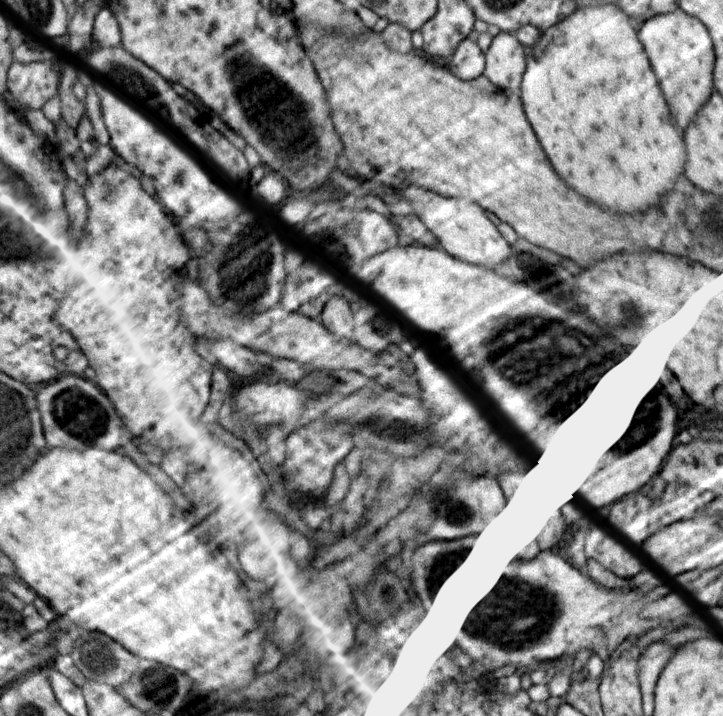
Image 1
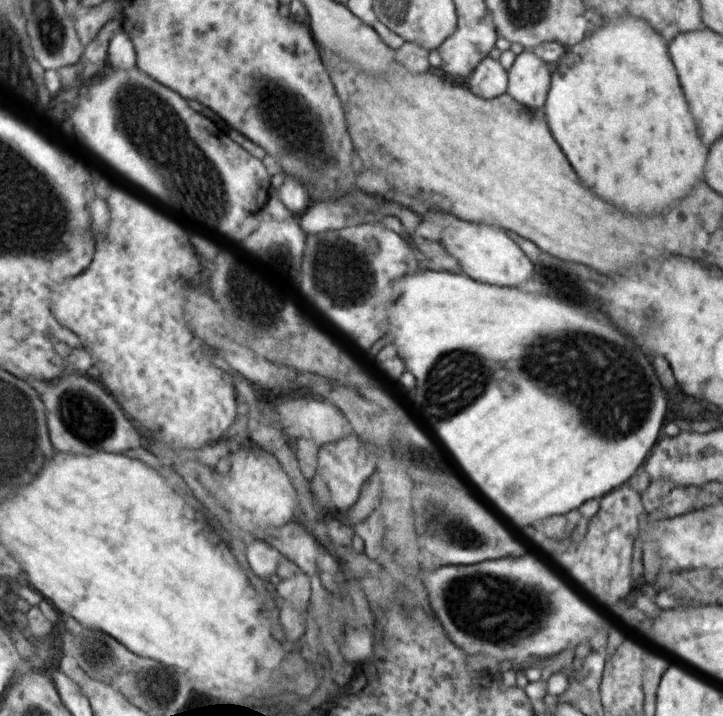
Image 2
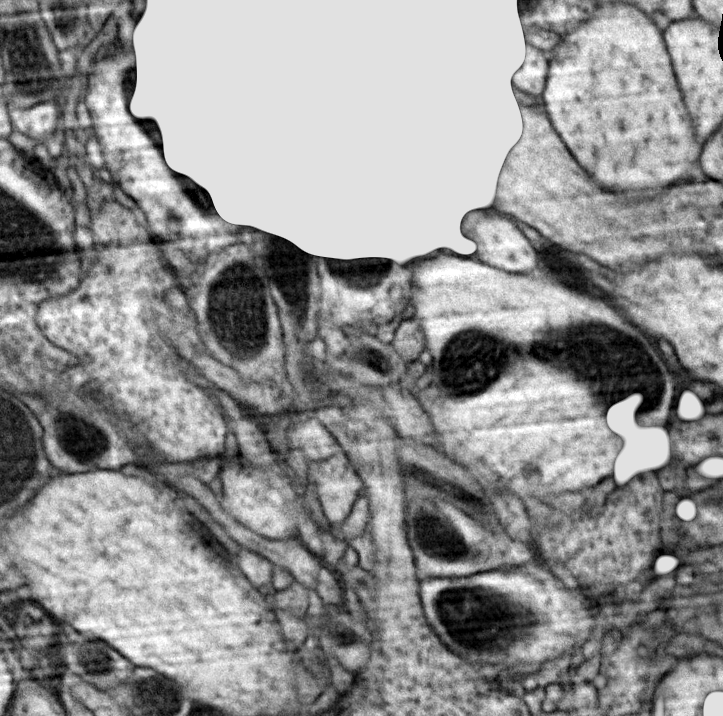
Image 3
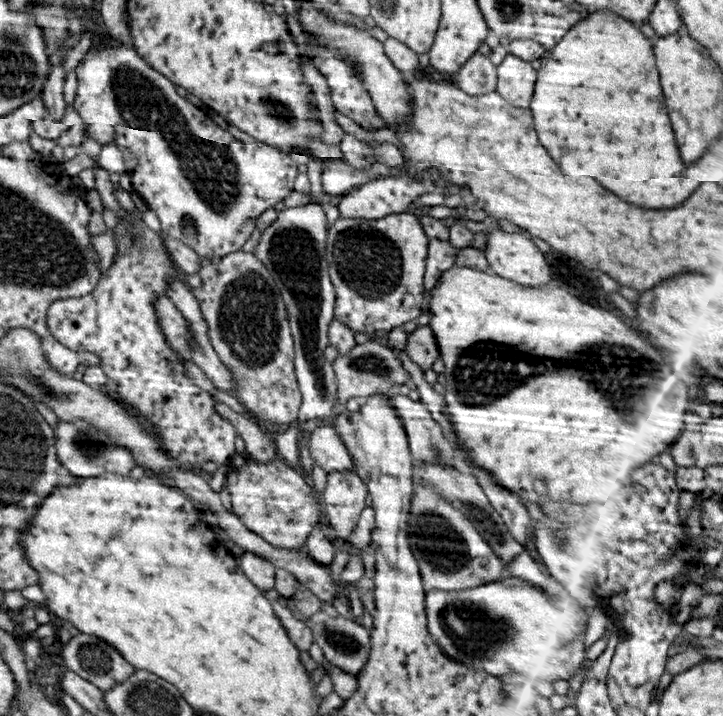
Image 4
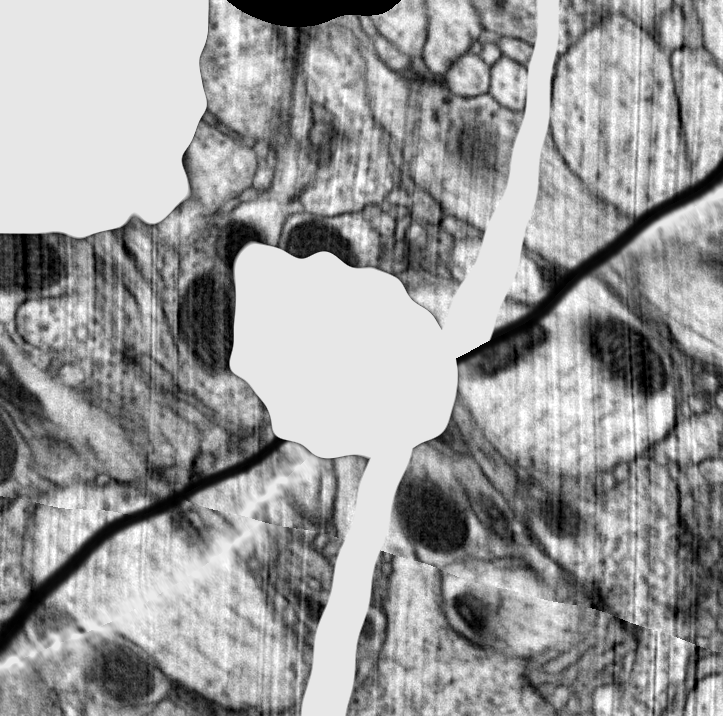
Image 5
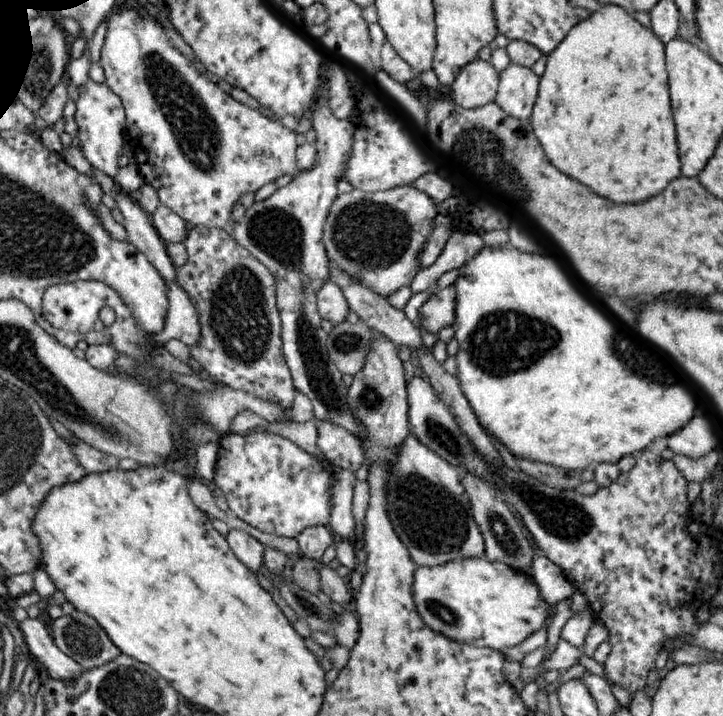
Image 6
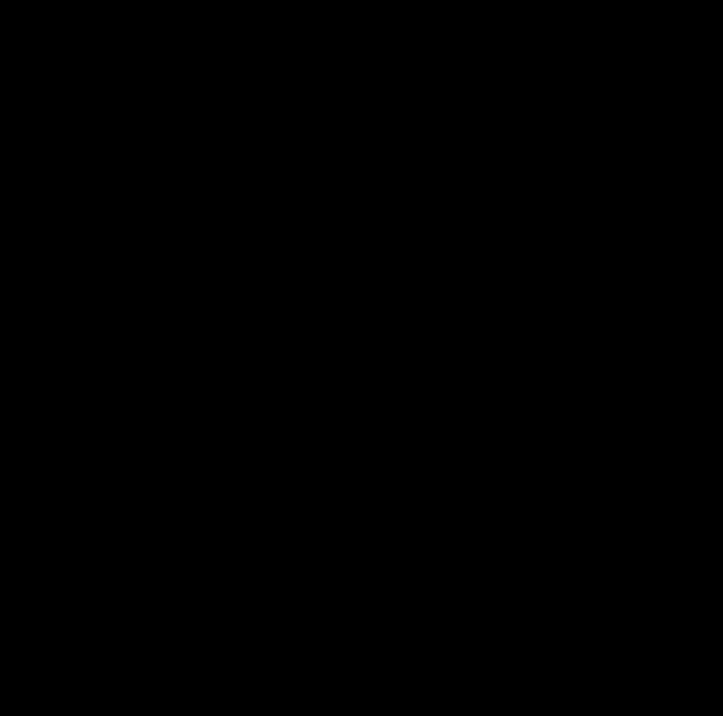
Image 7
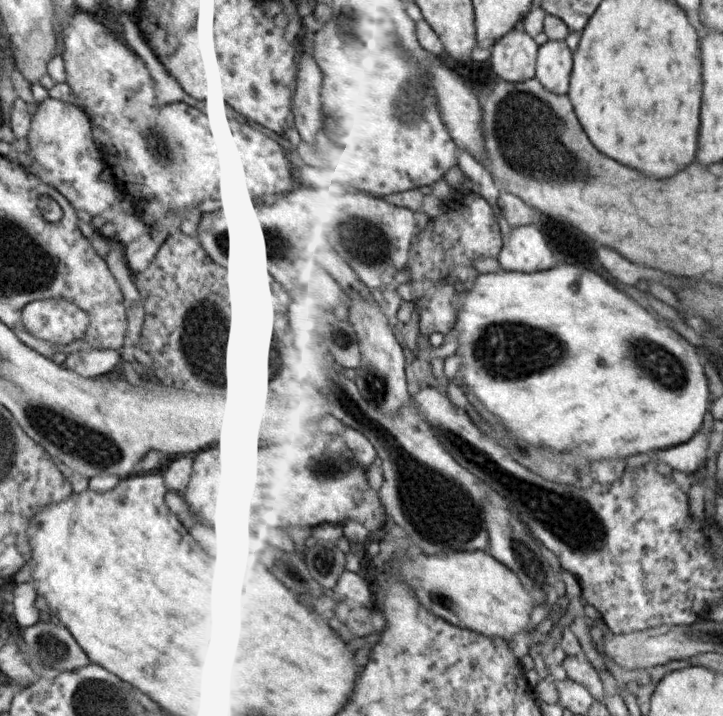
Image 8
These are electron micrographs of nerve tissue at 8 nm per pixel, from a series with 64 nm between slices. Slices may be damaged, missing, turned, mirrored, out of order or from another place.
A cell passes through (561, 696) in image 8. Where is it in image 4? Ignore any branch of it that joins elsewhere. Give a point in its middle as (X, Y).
(591, 703)

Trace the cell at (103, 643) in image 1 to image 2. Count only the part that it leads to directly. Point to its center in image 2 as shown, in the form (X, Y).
(99, 657)

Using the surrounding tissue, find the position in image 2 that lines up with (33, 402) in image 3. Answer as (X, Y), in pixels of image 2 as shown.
(40, 385)

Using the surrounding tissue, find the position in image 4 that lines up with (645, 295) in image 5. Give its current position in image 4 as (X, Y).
(660, 325)

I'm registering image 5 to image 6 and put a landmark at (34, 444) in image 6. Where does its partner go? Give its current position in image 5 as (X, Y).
(8, 459)

